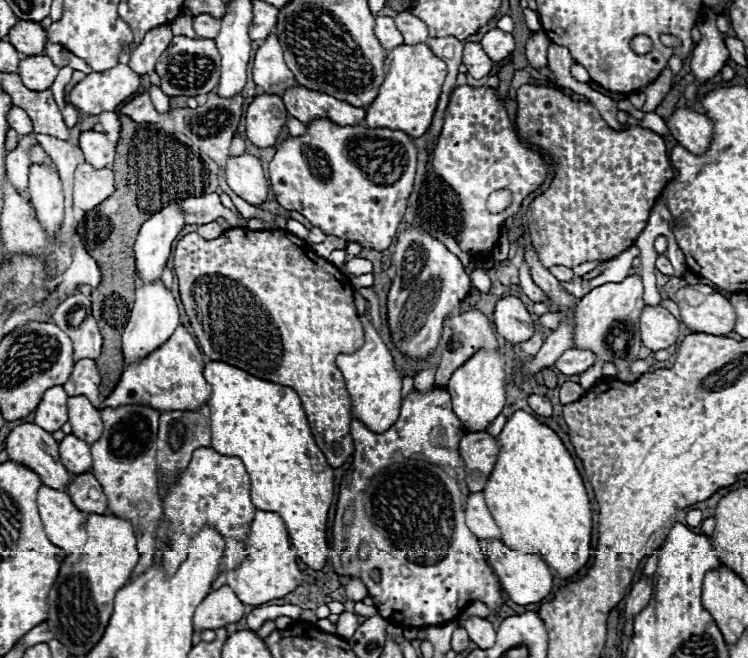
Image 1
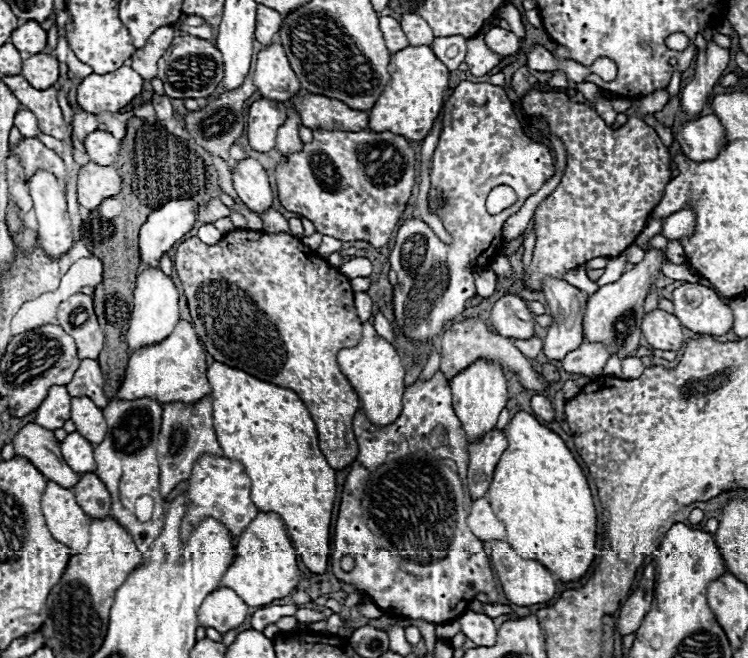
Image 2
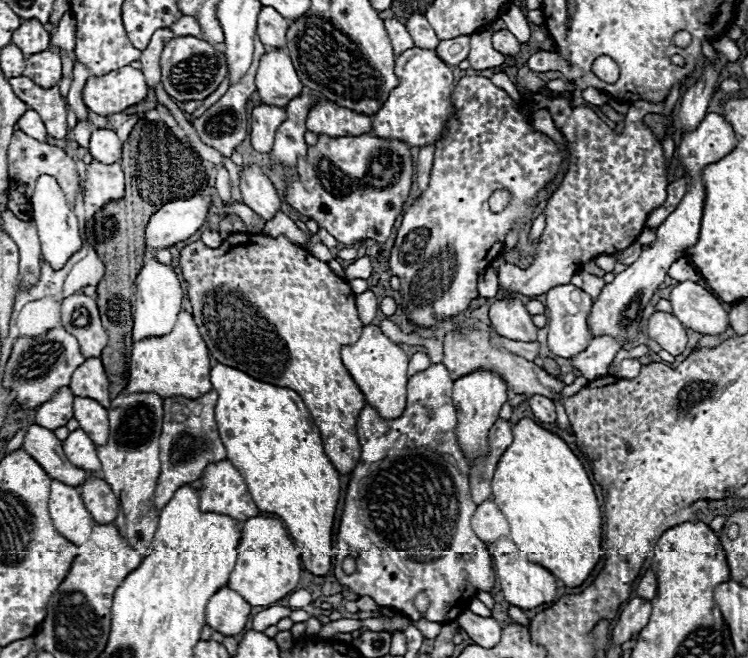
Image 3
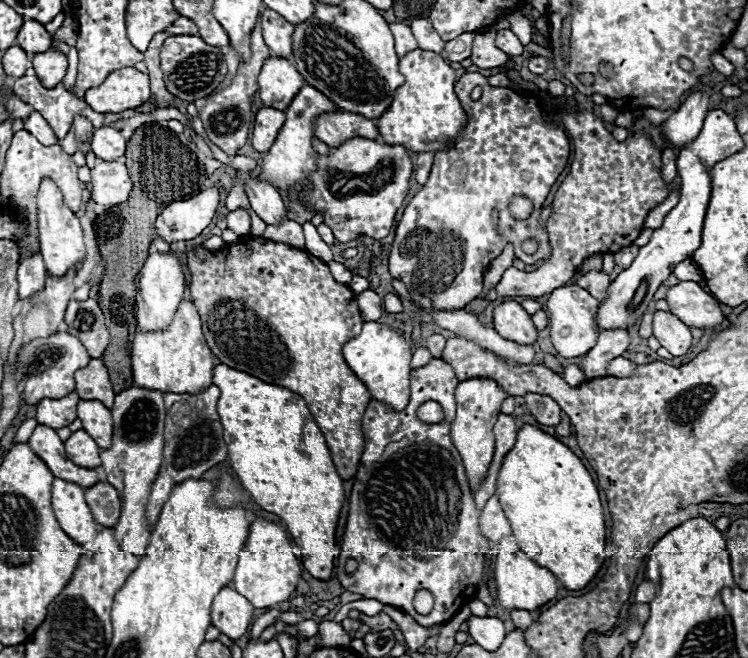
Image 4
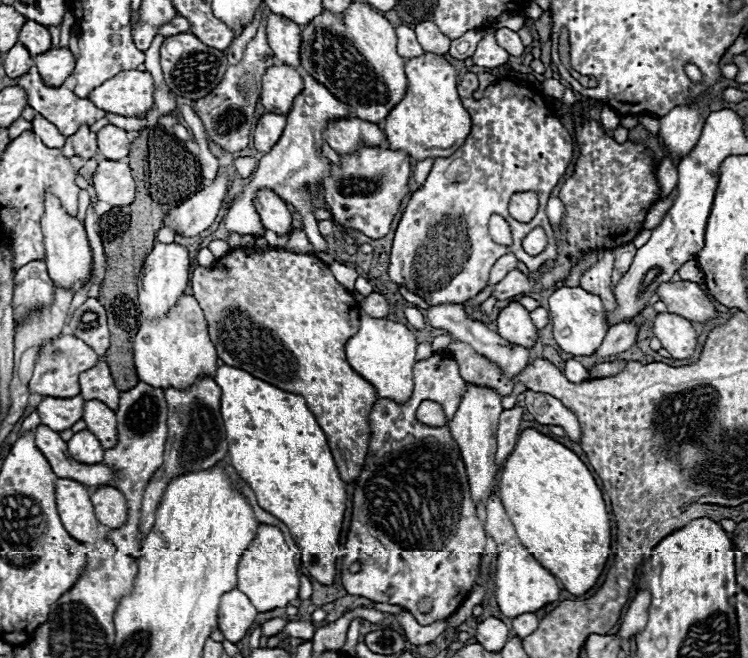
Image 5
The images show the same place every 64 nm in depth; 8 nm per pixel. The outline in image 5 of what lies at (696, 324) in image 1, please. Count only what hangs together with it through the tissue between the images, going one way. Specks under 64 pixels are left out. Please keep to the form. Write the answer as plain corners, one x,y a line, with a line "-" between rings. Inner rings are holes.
664,282
654,294
668,306
668,312
684,316
692,322
708,322
718,316
714,304
694,282

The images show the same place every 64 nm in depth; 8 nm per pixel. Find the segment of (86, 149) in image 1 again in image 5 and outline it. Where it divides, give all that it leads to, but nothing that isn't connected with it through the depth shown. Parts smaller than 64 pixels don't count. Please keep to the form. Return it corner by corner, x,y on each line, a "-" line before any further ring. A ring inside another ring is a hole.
108,124
98,132
98,152
106,156
108,160
120,160
128,156
130,152
130,140
126,136
126,130

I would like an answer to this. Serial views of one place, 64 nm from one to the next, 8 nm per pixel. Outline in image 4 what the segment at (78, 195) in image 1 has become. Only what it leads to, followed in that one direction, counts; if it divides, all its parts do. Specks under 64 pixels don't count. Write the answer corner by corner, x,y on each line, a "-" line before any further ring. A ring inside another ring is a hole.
96,160
92,168
92,200
104,206
124,204
132,192
132,180
124,162

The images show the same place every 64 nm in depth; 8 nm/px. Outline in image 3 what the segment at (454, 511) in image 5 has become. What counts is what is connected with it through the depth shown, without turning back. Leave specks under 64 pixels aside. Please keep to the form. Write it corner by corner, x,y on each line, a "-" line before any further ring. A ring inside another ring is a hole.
438,362
430,364
426,370
416,372
408,382
408,404
402,416
394,420
384,420
378,416
374,406
364,406
358,418
358,438
362,444
362,458
360,464
366,470
354,470
352,480
346,492
344,514
338,532
338,552
334,562
334,576
340,584
348,586
360,596
374,598
380,606
390,606
404,616
428,622
452,622
456,620
470,600
480,592
492,592
494,588
494,570
490,562
490,554
486,550
486,542
482,542
472,526
470,520
476,512
476,504
470,498
468,486
468,462
462,450
456,444
454,428
456,428
456,408
452,404
452,386
454,378
450,376
448,368
-
368,482
384,484
384,528
368,528
362,518
362,498
368,490
-
352,556
356,560
356,572
344,574
342,560
-
426,590
430,598
430,608
422,616
414,608
414,596

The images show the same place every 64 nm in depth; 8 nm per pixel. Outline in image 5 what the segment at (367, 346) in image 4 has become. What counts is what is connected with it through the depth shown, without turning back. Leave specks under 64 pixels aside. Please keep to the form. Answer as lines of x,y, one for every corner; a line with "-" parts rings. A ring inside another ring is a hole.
360,312
360,330
348,340
346,356
350,366
376,388
380,398
392,398
402,404
414,390
412,366
416,364
416,348
416,336
404,324
386,318
370,318
366,312

